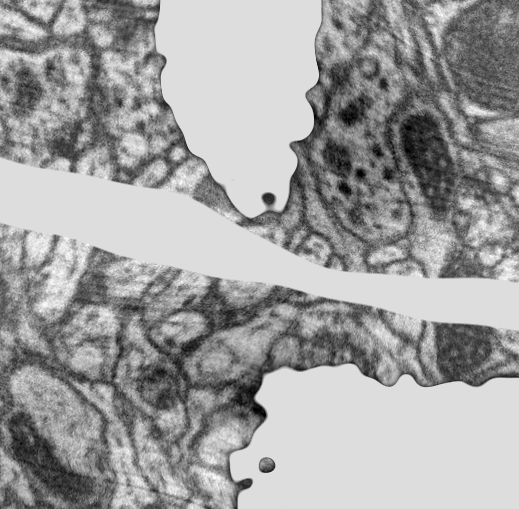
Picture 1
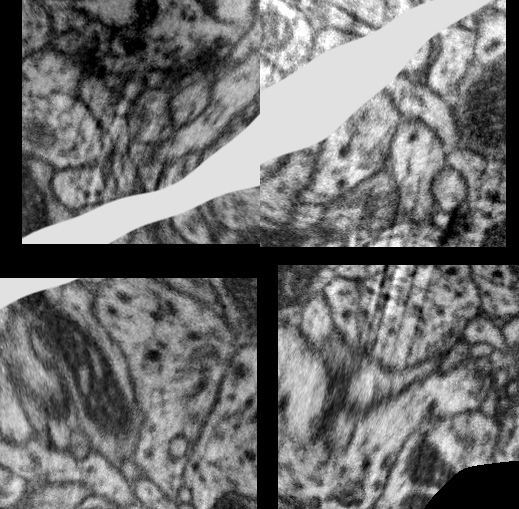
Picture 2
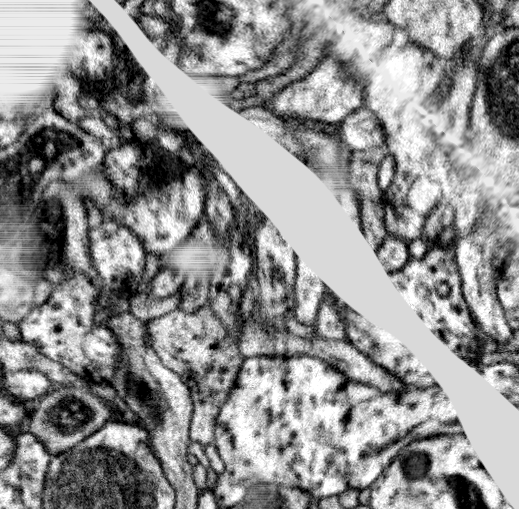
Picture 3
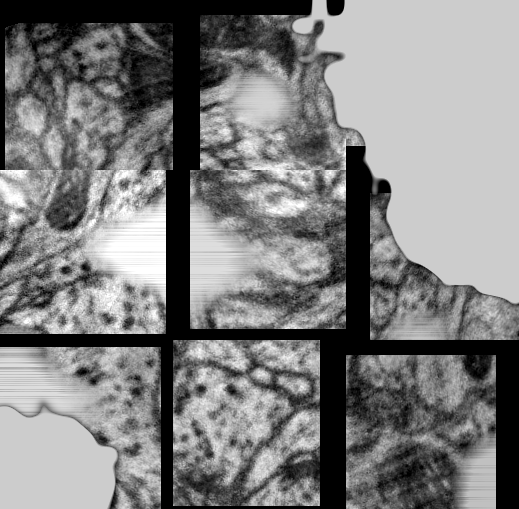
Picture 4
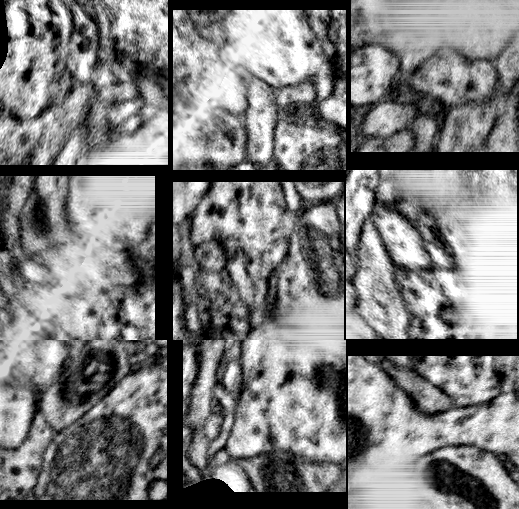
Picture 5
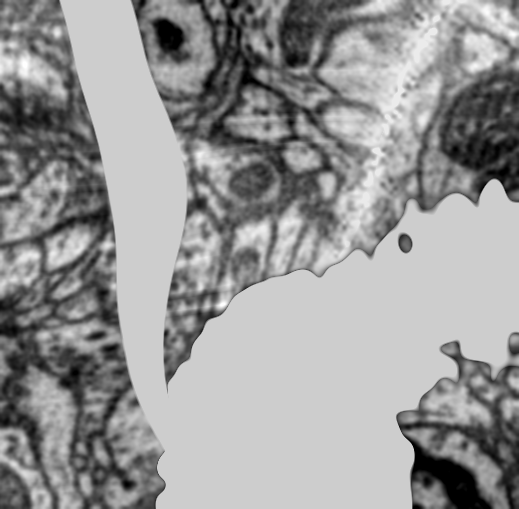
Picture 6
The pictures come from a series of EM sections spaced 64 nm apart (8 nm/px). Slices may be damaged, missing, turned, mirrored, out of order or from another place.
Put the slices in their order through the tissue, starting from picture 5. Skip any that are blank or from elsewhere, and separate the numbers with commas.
5, 6, 3, 4, 1, 2

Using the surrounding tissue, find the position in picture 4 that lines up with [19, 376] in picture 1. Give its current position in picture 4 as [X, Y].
[443, 401]

